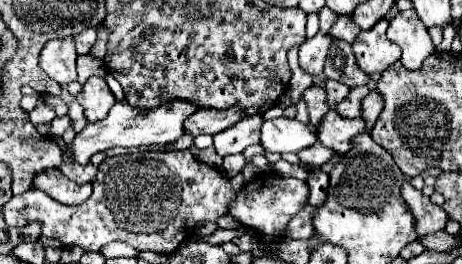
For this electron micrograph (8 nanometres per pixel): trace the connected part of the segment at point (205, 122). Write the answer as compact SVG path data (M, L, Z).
M202 108L198 112L194 112L190 116L190 120L186 120L186 132L188 134L216 134L222 132L224 128L230 128L232 124L242 120L242 112L238 112L238 108L226 108L226 112L214 112L212 108Z

